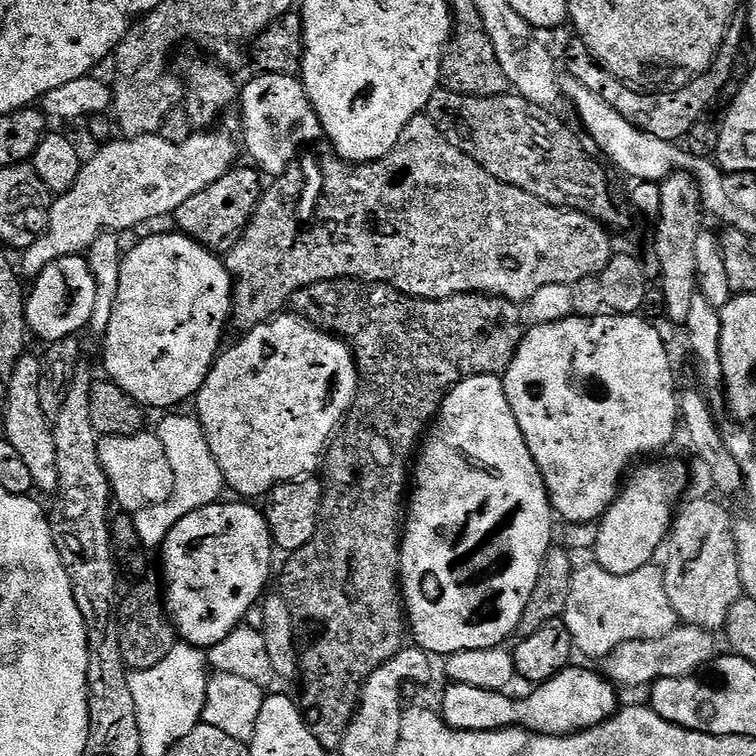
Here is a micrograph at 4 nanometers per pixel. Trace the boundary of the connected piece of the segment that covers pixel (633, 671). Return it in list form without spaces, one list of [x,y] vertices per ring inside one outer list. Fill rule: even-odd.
[[[680,624],[660,639],[630,641],[613,650],[603,659],[603,675],[615,685],[650,686],[654,681],[666,677],[678,677],[697,673],[704,664],[709,665],[718,654],[715,636],[709,629]]]

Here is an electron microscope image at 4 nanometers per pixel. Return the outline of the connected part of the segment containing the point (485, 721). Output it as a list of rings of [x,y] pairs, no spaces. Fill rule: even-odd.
[[[569,666],[531,689],[525,700],[511,700],[504,692],[449,683],[438,711],[451,728],[467,732],[497,732],[500,728],[523,728],[529,734],[569,736],[585,732],[608,720],[617,711],[617,689],[599,671]]]

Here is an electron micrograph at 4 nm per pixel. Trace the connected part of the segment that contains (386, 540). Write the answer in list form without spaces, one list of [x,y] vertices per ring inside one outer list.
[[[324,280],[321,284],[311,284],[300,288],[290,297],[290,308],[295,315],[303,318],[312,327],[320,329],[321,332],[334,334],[341,337],[344,343],[351,349],[356,363],[357,371],[364,371],[364,392],[360,392],[362,400],[362,416],[356,416],[352,411],[352,420],[348,420],[348,428],[344,436],[340,436],[336,448],[332,448],[331,458],[322,460],[322,483],[324,486],[324,499],[320,505],[320,519],[316,526],[316,532],[298,551],[291,553],[280,572],[279,595],[283,597],[285,604],[292,604],[293,600],[308,600],[308,608],[300,604],[296,610],[296,604],[292,604],[291,619],[295,627],[295,647],[298,653],[298,679],[304,683],[304,700],[302,699],[302,711],[307,719],[308,727],[312,729],[314,738],[325,750],[336,750],[340,747],[340,740],[348,729],[348,724],[356,715],[358,697],[361,695],[363,686],[372,677],[376,668],[382,666],[394,658],[402,648],[405,647],[404,632],[406,636],[406,612],[402,607],[402,592],[398,587],[400,578],[400,541],[402,533],[396,529],[396,493],[401,484],[401,468],[403,467],[403,452],[413,448],[416,443],[425,435],[430,421],[440,411],[444,397],[452,391],[452,387],[460,384],[471,376],[490,376],[503,373],[507,368],[512,356],[516,353],[516,345],[520,343],[522,335],[521,309],[511,300],[503,296],[482,296],[479,294],[465,294],[462,296],[447,296],[441,300],[418,300],[415,296],[404,296],[395,292],[388,284],[373,284],[362,280]]]

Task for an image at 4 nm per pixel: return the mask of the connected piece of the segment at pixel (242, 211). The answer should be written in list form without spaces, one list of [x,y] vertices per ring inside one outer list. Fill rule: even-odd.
[[[255,167],[232,168],[224,177],[206,186],[201,193],[194,194],[192,198],[187,198],[186,202],[178,206],[174,213],[177,224],[175,227],[208,251],[227,254],[239,242],[240,235],[243,234],[260,200],[262,193],[260,178],[261,173]]]

